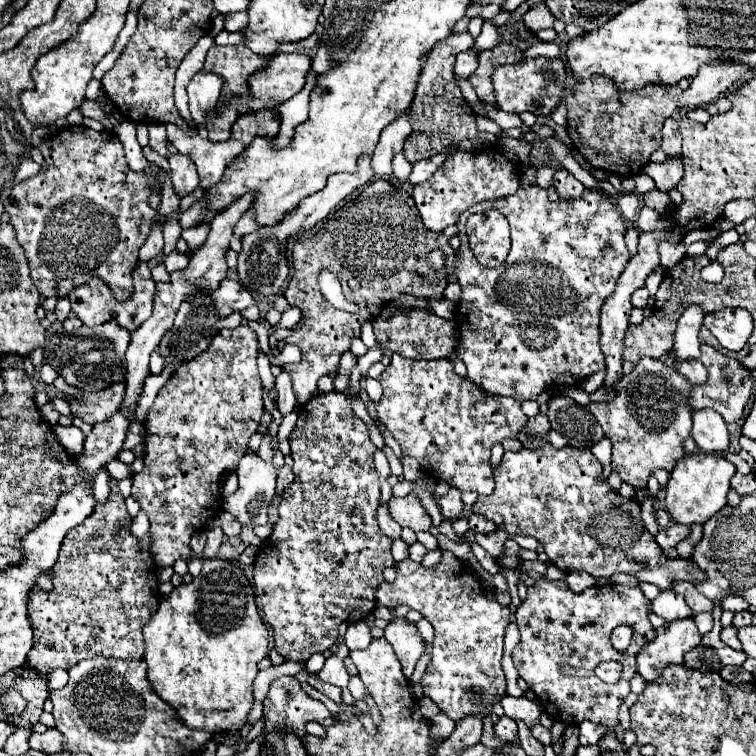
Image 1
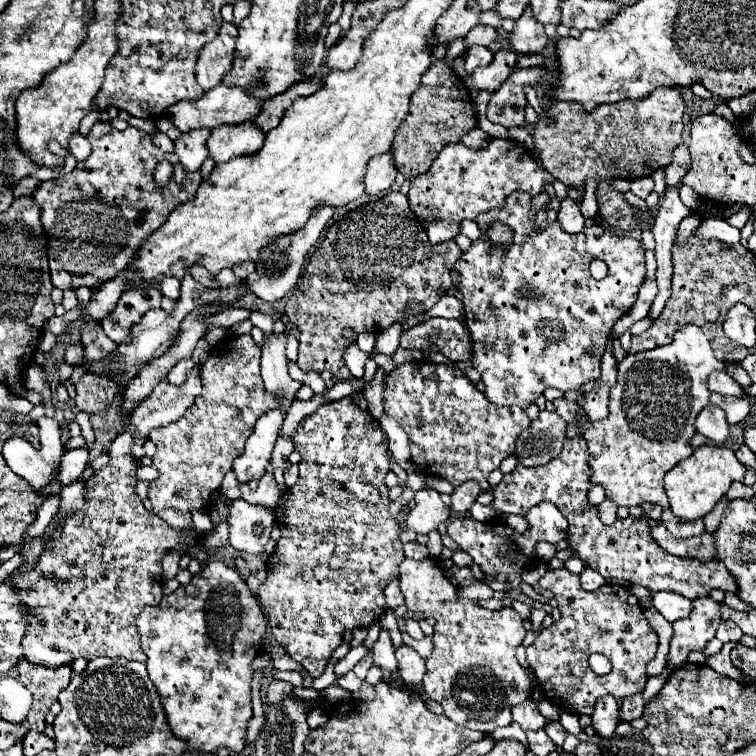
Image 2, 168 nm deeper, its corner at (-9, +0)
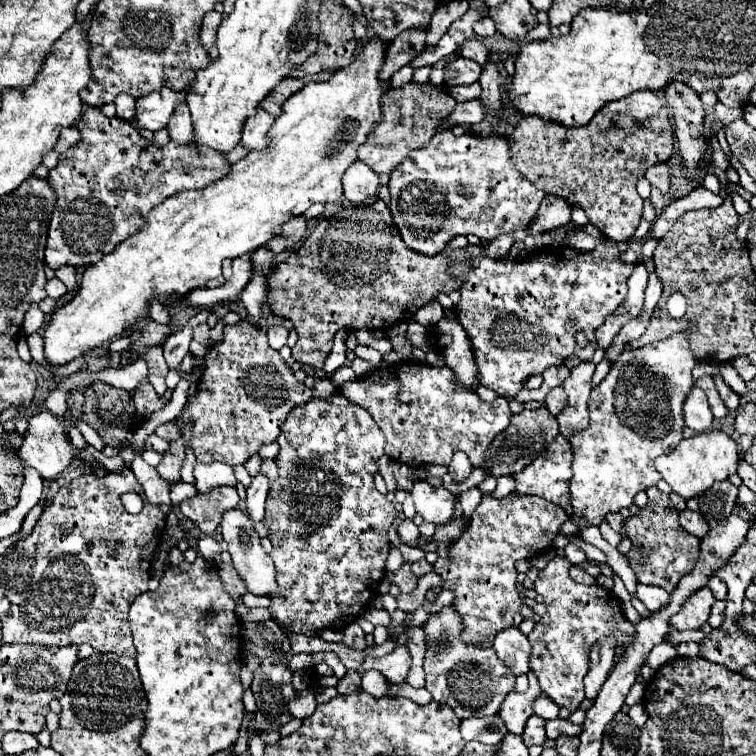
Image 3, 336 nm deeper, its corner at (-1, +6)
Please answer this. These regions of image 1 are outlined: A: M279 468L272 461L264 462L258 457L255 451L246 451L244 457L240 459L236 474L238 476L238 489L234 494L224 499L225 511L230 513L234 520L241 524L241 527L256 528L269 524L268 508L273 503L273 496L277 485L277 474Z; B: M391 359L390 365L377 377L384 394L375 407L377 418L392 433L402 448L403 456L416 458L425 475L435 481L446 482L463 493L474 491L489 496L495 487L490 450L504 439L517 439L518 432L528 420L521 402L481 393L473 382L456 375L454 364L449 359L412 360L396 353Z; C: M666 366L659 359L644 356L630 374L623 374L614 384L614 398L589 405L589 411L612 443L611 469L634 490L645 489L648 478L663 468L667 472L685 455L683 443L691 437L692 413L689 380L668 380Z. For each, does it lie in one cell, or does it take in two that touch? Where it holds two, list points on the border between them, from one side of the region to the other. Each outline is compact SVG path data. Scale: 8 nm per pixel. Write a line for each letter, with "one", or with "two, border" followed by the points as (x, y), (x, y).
A: one
B: one
C: one

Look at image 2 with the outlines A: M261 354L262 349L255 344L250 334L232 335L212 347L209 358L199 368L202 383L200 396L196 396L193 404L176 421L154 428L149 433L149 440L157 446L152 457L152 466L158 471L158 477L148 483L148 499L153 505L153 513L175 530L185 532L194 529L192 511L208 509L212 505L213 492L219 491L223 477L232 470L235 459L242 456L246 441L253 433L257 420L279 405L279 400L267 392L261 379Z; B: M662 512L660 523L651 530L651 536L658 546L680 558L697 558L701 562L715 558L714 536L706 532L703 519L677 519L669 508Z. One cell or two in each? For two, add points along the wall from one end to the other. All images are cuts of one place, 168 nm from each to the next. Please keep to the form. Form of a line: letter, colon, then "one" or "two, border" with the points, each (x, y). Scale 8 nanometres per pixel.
A: one
B: two, border (660, 523), (672, 535), (680, 538), (691, 537), (705, 531)

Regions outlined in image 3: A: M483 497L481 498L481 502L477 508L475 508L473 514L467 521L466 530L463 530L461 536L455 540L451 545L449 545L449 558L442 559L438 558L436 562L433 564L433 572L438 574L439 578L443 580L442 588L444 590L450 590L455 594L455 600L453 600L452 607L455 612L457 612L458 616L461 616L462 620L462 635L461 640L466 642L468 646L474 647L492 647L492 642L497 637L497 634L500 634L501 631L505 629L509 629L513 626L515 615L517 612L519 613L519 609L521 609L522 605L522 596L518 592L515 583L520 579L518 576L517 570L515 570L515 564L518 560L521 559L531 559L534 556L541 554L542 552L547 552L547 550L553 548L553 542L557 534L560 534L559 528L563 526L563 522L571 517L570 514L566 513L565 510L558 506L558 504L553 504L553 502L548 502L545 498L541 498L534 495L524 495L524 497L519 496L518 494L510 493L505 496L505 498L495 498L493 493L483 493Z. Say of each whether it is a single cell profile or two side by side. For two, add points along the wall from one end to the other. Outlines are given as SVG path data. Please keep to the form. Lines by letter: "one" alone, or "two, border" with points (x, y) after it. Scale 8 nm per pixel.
A: one

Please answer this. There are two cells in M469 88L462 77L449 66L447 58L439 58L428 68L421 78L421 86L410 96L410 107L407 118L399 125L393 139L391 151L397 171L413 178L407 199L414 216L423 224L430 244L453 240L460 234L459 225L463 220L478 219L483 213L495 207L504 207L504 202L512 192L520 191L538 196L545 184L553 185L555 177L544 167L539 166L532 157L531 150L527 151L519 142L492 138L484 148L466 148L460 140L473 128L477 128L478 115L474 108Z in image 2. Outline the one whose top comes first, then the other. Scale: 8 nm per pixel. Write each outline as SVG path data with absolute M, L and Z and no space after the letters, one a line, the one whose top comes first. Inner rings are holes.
M439 58L421 78L421 86L410 96L407 118L399 125L391 151L397 171L406 178L416 178L427 172L438 153L446 145L459 143L473 128L477 128L478 115L469 88L462 77L449 66L447 58Z
M492 138L481 150L466 148L461 141L442 148L433 164L430 164L429 170L414 178L410 185L411 189L406 195L414 216L417 216L425 228L430 244L453 240L460 234L459 225L463 220L476 221L483 213L495 207L504 207L505 200L508 195L512 195L512 192L520 191L536 197L545 188L545 184L553 185L555 177L544 167L539 166L535 160L531 150L527 151L519 142L509 139Z

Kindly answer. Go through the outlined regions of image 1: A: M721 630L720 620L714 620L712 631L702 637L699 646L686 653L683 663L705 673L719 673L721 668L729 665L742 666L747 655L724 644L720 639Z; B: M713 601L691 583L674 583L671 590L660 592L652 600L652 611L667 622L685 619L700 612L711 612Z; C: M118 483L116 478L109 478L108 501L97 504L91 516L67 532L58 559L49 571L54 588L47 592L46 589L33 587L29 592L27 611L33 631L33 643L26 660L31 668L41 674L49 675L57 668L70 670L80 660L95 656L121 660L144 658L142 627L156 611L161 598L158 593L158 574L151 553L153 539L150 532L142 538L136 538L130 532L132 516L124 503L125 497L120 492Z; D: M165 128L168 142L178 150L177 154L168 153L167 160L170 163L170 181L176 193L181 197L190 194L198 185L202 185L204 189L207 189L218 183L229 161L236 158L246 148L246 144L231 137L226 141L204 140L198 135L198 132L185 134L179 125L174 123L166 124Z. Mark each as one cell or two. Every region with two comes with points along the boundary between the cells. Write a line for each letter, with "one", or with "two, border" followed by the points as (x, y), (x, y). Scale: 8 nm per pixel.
A: one
B: two, border (671, 590), (677, 592), (683, 598), (693, 614)
C: one
D: two, border (178, 153), (184, 153), (193, 162), (199, 184)

